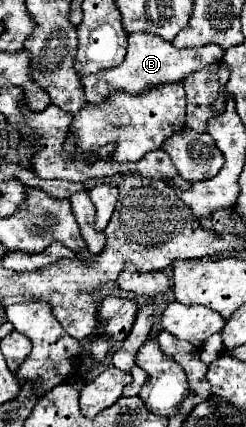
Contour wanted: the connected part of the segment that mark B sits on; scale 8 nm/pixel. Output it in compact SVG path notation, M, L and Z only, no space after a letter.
M134 32L128 34L128 52L126 60L110 70L104 70L100 74L82 76L81 84L87 102L98 104L116 92L128 92L128 94L142 94L146 90L152 90L154 86L182 82L188 74L198 72L200 68L220 62L224 50L220 46L196 46L196 48L176 48L172 42L162 40L156 34L148 32Z

